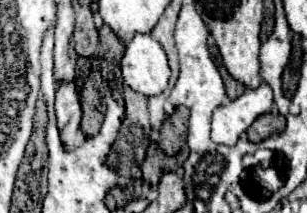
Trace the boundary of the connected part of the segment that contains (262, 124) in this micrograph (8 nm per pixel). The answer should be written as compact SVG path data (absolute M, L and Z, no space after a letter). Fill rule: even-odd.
M266 113L262 117L258 117L246 131L248 139L252 143L260 143L264 141L266 137L274 135L274 133L282 133L286 127L286 117L284 115L272 115L272 113Z

